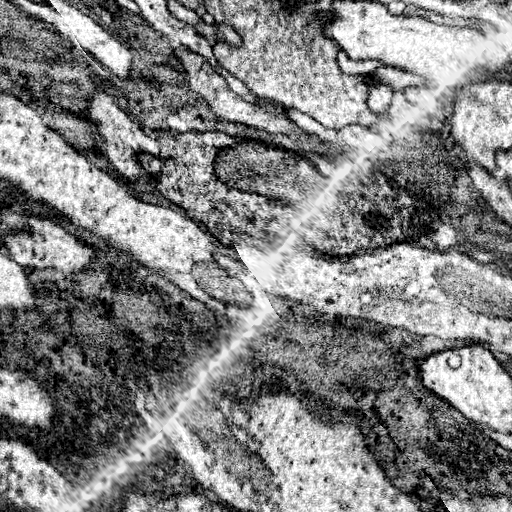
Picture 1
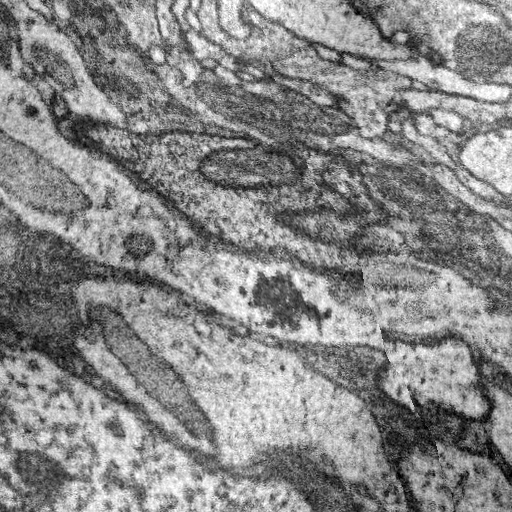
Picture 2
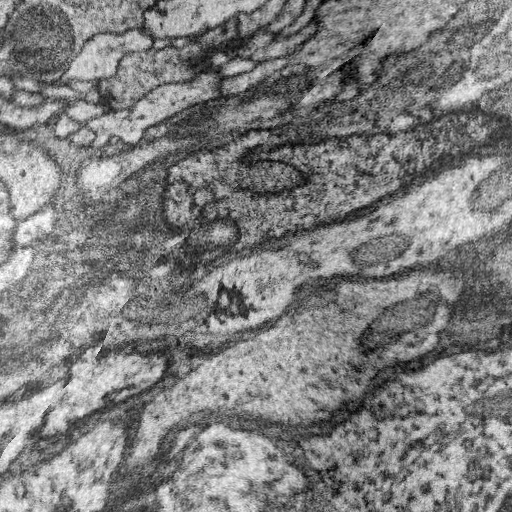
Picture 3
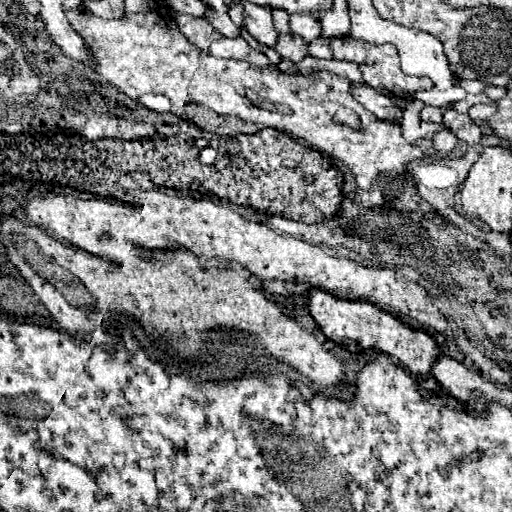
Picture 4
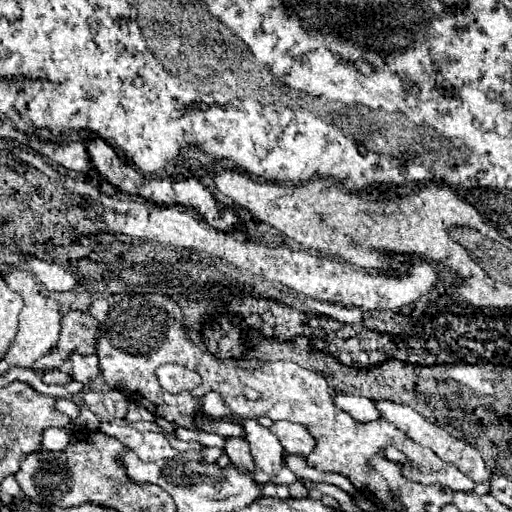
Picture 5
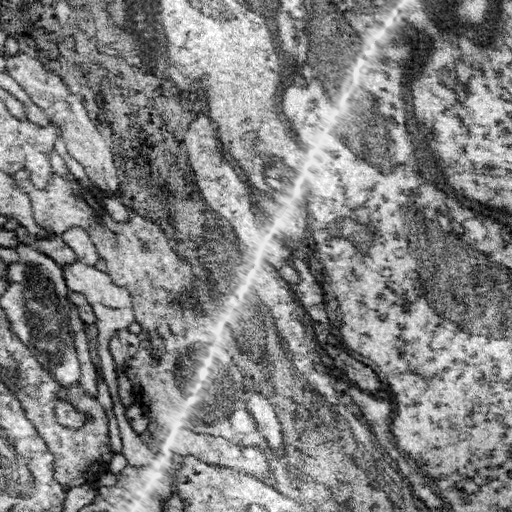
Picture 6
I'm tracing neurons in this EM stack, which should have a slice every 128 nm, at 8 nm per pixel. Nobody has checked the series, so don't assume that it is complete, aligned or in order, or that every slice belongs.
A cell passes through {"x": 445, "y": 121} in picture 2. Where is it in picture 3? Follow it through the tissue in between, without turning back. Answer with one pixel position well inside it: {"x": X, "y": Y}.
{"x": 65, "y": 127}

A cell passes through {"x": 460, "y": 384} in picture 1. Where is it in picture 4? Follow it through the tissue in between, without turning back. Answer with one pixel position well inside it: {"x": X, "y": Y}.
{"x": 356, "y": 325}

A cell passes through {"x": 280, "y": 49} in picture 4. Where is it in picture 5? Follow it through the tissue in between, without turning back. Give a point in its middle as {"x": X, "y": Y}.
{"x": 237, "y": 449}

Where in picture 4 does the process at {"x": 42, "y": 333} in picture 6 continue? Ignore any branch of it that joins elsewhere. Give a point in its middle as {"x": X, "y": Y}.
{"x": 421, "y": 55}

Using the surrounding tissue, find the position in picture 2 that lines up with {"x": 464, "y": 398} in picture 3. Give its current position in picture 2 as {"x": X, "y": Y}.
{"x": 39, "y": 400}

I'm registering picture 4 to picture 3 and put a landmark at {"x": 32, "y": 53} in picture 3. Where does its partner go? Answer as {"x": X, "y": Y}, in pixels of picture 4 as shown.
{"x": 503, "y": 59}

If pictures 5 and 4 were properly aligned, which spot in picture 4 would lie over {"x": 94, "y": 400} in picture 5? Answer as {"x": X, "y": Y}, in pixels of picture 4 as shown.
{"x": 437, "y": 118}

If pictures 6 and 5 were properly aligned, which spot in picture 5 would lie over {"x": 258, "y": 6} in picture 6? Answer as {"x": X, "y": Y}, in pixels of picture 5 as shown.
{"x": 497, "y": 218}

